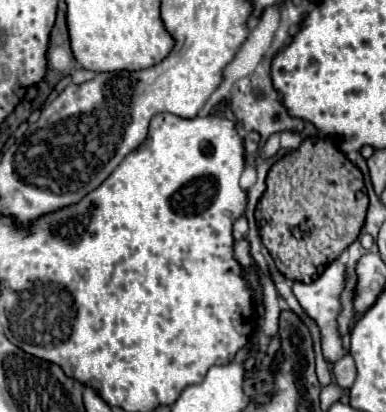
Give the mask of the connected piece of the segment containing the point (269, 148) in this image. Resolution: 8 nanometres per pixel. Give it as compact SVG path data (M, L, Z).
M275 133L269 137L264 146L259 149L258 156L267 159L274 156L280 149L280 133Z

